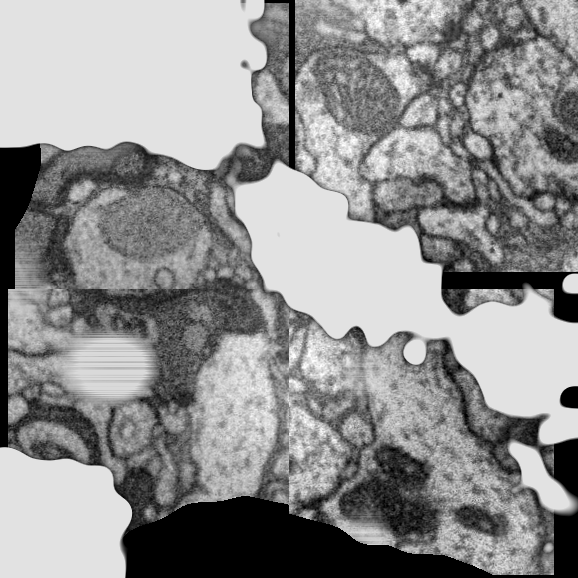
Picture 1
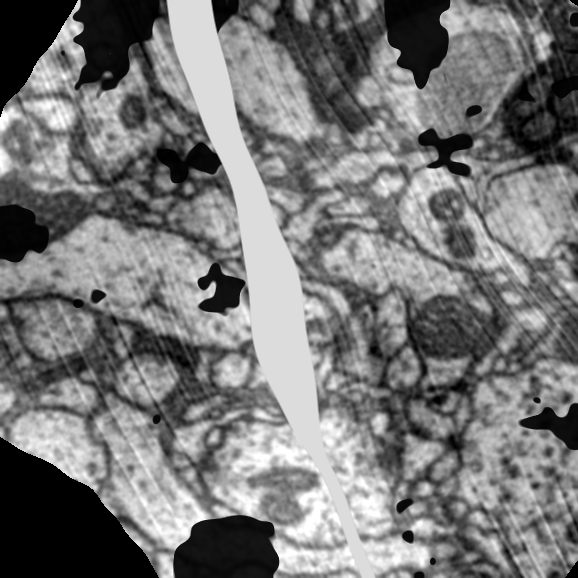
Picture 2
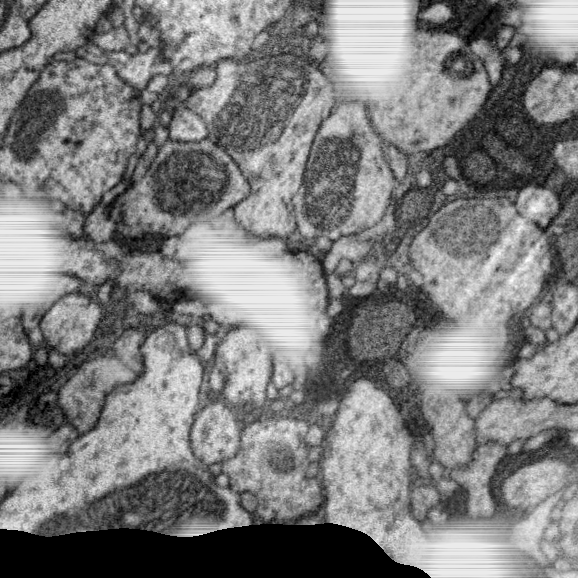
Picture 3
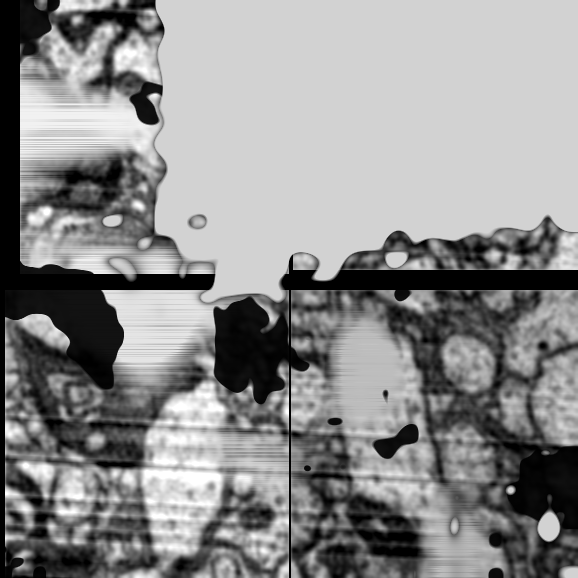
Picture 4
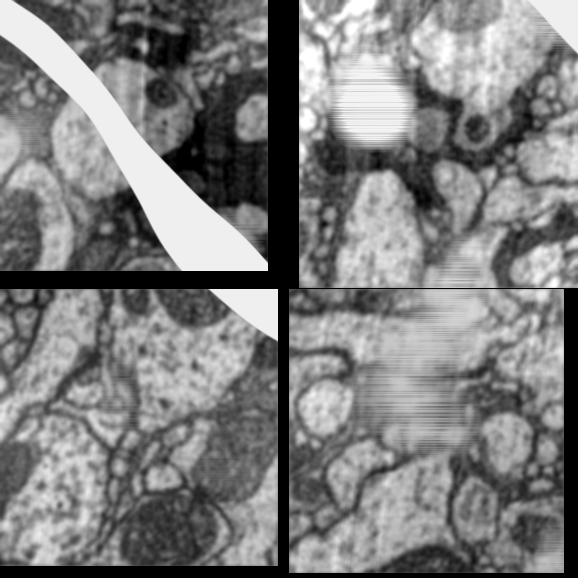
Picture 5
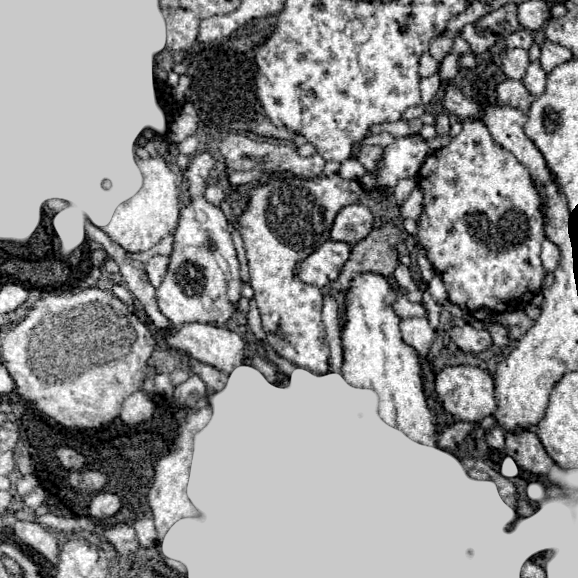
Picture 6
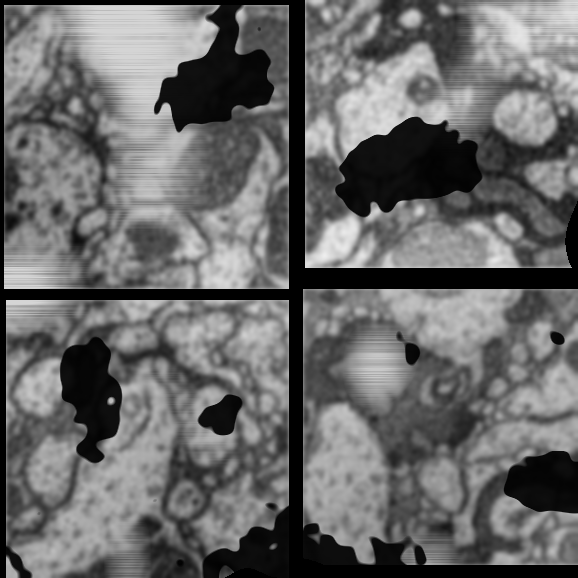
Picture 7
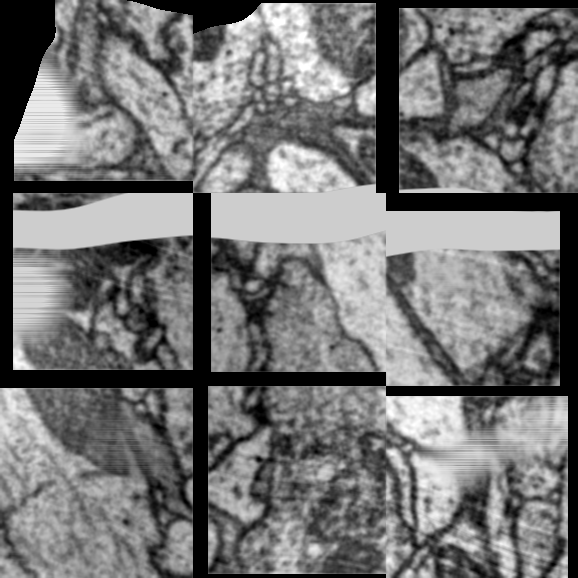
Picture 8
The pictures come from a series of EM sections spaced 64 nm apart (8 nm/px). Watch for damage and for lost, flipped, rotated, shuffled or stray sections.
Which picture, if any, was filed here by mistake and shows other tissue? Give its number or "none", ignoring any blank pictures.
8

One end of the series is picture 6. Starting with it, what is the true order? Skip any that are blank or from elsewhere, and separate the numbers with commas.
6, 2, 4, 1, 7, 3, 5

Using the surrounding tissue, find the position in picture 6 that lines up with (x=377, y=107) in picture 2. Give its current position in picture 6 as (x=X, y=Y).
(x=145, y=391)

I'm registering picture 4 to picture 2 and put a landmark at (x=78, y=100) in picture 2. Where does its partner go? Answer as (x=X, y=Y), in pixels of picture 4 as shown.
(x=273, y=568)

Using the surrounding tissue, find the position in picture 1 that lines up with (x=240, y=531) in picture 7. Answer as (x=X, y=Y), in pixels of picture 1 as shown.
(x=298, y=461)

